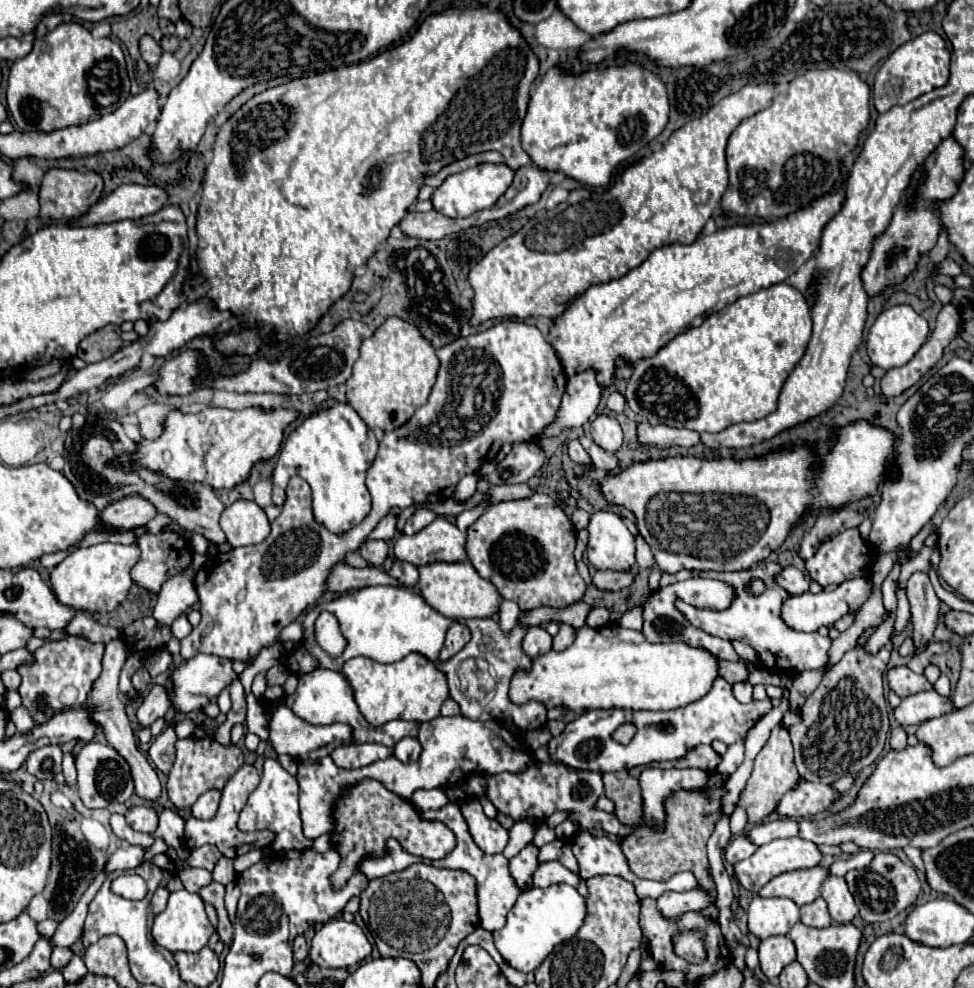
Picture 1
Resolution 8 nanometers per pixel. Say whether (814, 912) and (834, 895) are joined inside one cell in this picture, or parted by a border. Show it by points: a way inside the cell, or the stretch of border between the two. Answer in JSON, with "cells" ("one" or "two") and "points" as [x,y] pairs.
{"cells":"two","points":[[820,896],[825,900],[832,922]]}

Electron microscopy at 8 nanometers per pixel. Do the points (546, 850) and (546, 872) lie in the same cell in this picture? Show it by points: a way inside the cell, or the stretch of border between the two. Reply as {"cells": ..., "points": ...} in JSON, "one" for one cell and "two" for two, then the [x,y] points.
{"cells":"two","points":[[539,863],[546,863],[547,861],[558,861],[559,863],[561,863],[561,865],[567,867],[569,871],[579,874]]}

